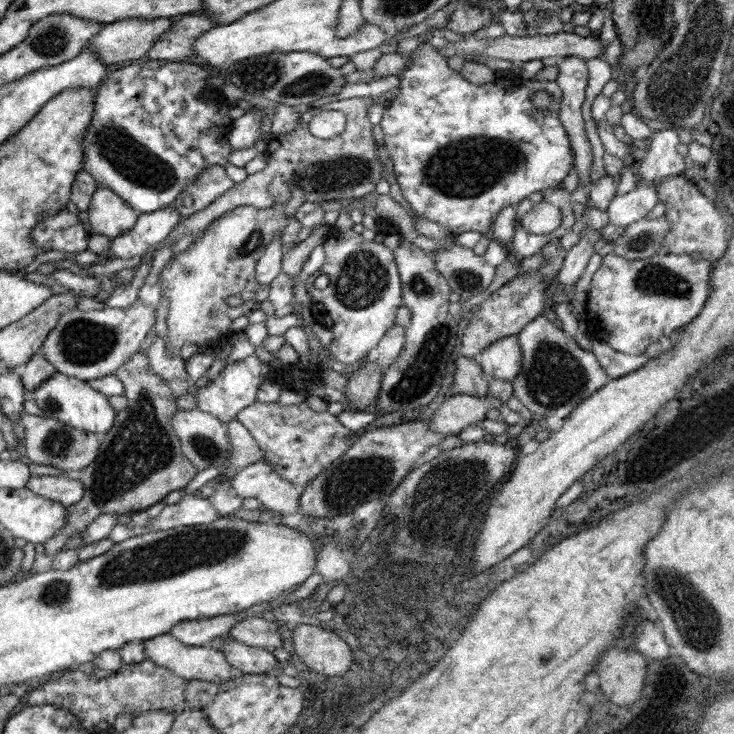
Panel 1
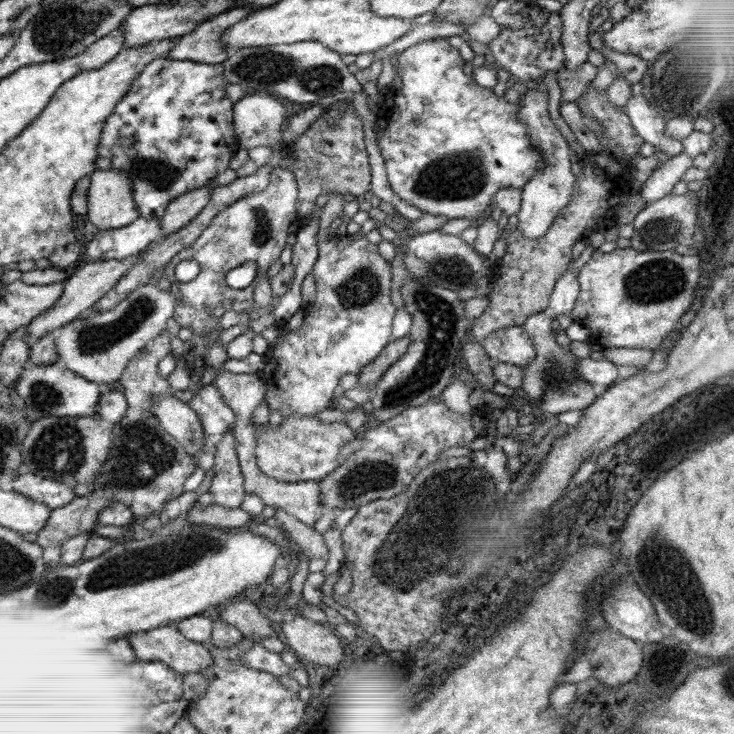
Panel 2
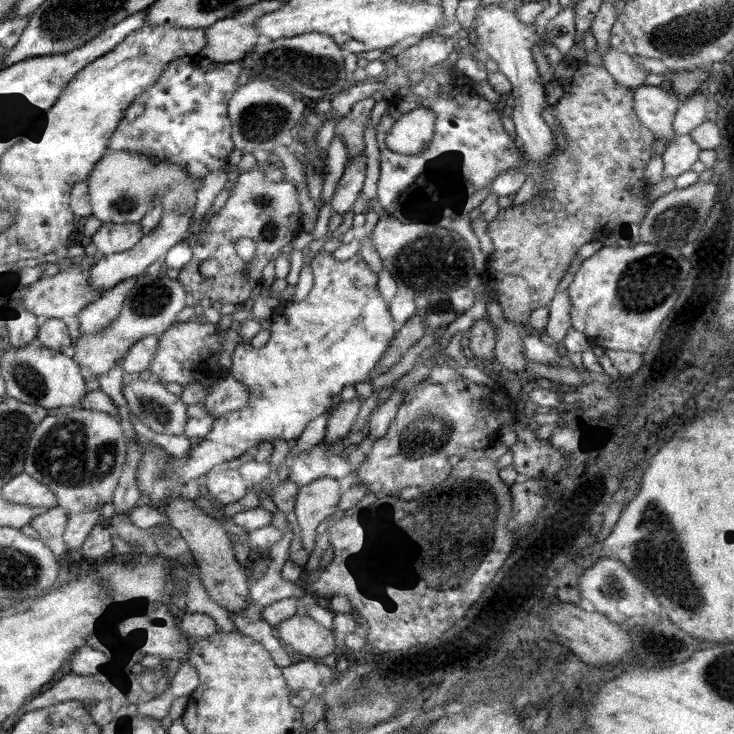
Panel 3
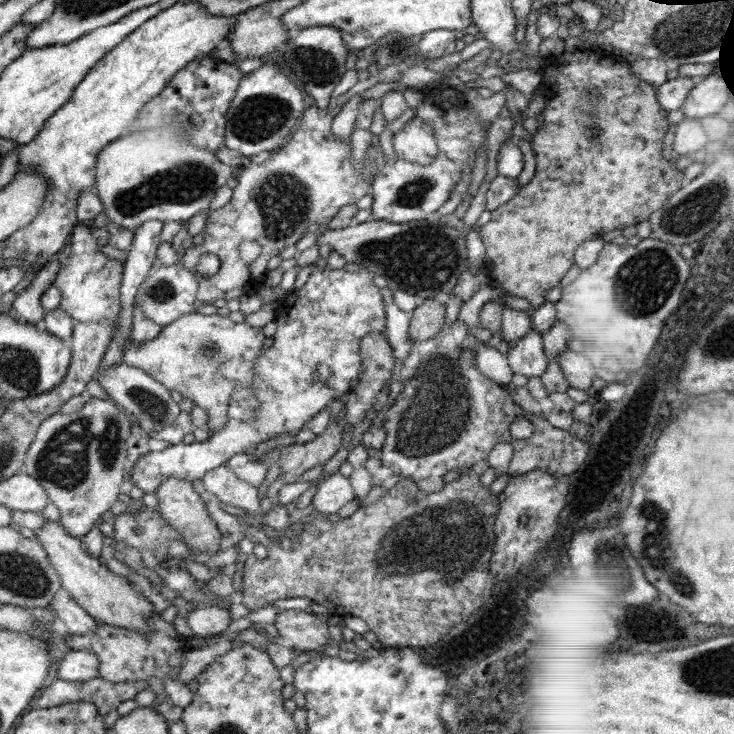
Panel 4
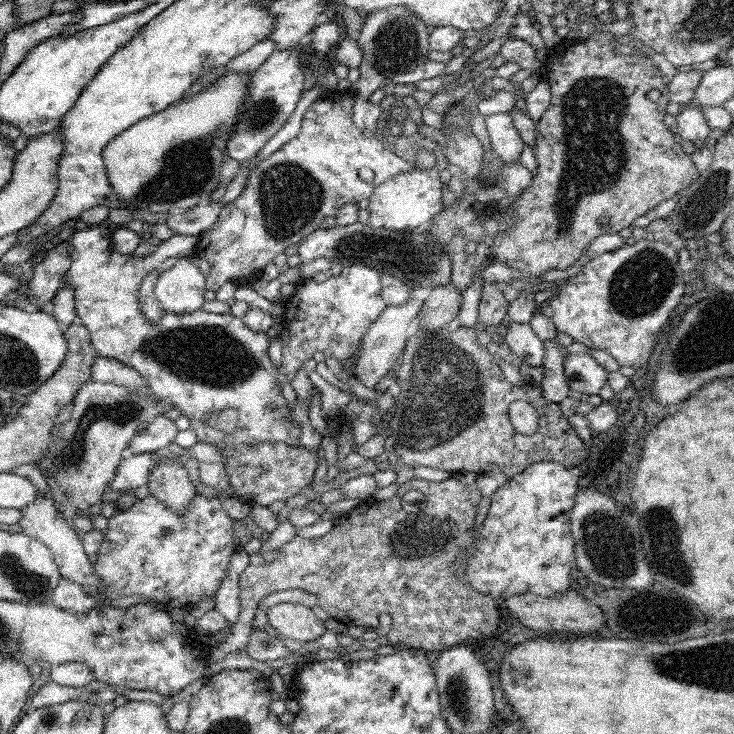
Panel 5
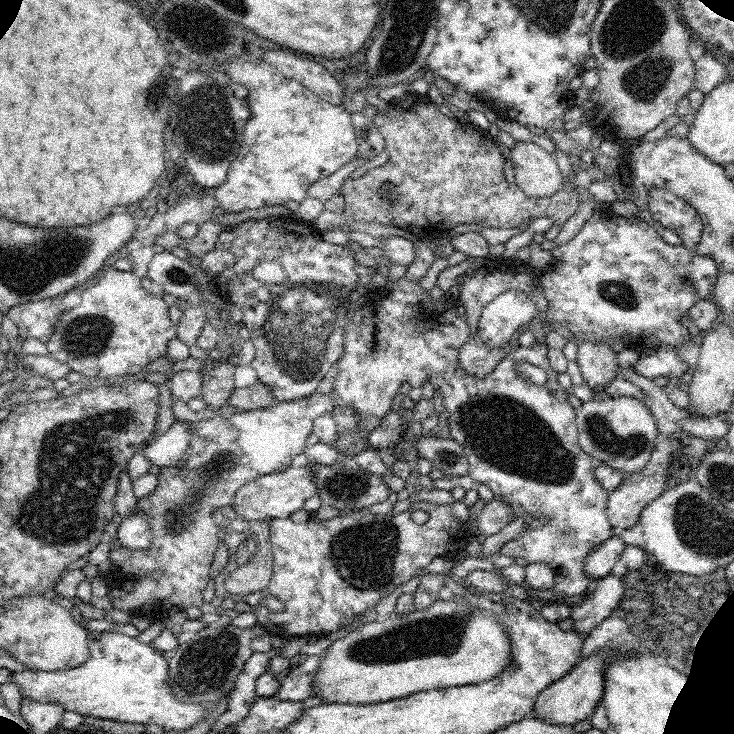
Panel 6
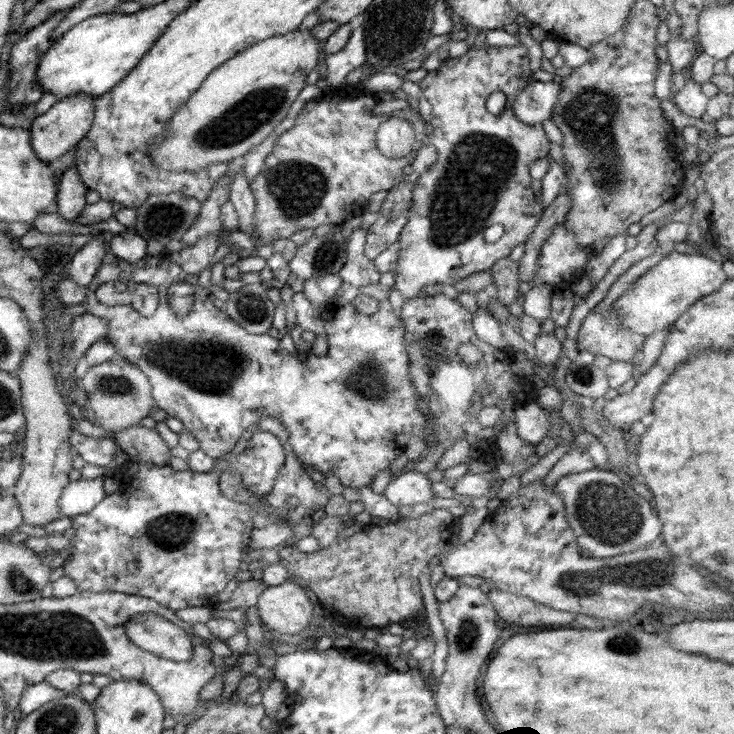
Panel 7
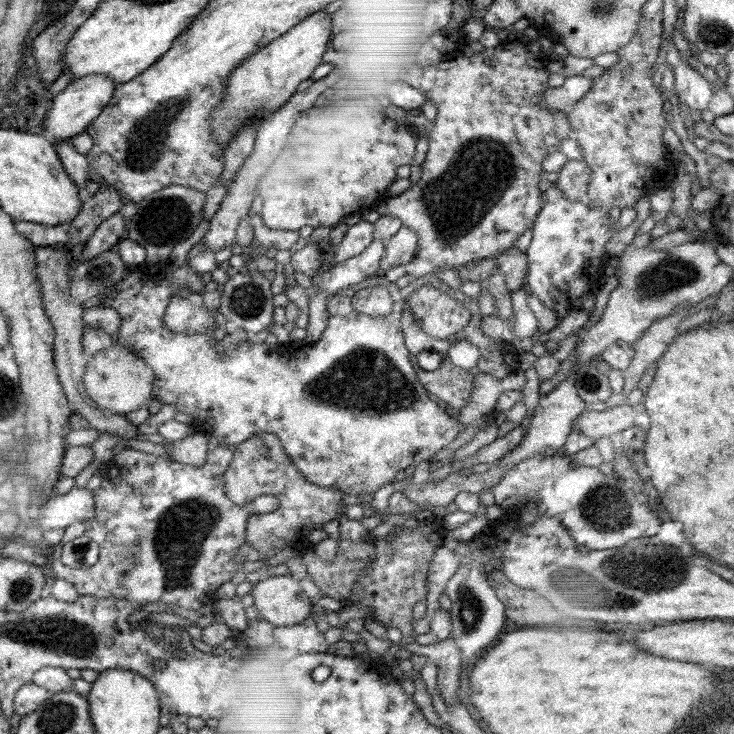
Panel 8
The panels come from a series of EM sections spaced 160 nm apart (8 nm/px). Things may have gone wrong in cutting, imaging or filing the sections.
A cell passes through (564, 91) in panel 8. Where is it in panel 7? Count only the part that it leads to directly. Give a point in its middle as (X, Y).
(535, 105)

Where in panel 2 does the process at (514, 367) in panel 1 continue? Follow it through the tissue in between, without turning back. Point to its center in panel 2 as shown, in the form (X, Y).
(513, 345)

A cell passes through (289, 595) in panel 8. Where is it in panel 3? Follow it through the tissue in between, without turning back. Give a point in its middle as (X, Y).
(303, 634)

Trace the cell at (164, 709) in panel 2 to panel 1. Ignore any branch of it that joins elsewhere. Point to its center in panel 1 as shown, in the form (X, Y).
(153, 724)

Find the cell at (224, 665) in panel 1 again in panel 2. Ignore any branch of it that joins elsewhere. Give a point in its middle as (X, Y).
(167, 645)

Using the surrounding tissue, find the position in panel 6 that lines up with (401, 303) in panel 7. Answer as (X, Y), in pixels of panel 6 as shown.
(311, 412)

